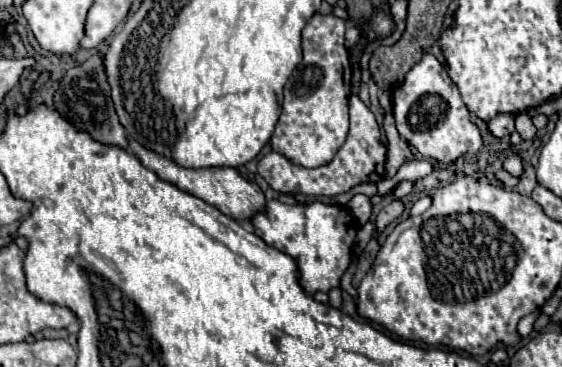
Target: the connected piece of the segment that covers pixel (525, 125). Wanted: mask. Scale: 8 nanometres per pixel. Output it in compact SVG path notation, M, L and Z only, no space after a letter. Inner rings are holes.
M525 112L515 116L515 130L519 132L519 136L521 136L523 140L533 140L535 134L537 134L537 128L533 126L531 118L529 118Z

